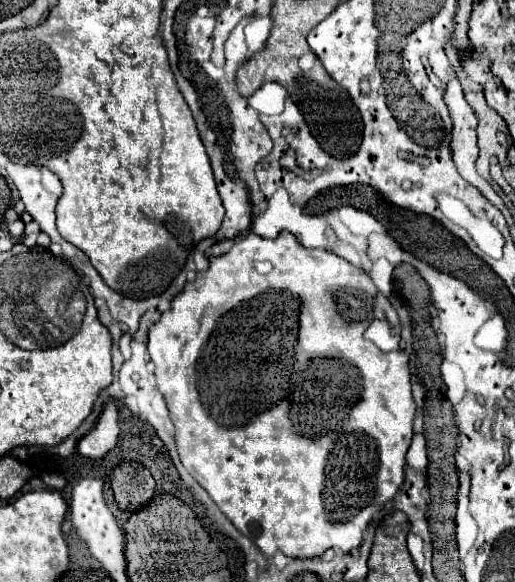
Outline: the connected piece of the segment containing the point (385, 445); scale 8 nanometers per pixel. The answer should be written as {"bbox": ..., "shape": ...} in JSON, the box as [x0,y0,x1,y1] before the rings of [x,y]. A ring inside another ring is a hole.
{"bbox":[148,231,416,559],"shape":[[[282,231],[276,239],[262,239],[256,233],[248,233],[240,243],[220,255],[210,257],[210,269],[198,271],[192,283],[184,285],[184,291],[174,297],[170,309],[162,313],[160,321],[150,327],[150,341],[148,353],[154,363],[156,387],[164,395],[170,419],[176,427],[176,445],[182,463],[186,465],[188,473],[208,491],[212,501],[220,507],[220,511],[232,521],[232,525],[252,539],[256,547],[272,557],[276,551],[282,551],[286,557],[296,559],[314,559],[322,557],[320,553],[328,549],[340,549],[350,553],[358,549],[362,543],[362,533],[370,525],[376,511],[380,511],[388,501],[392,501],[402,483],[404,483],[404,467],[406,467],[406,451],[412,441],[412,423],[416,415],[416,403],[412,397],[412,383],[410,383],[410,369],[408,369],[408,355],[404,345],[398,351],[382,353],[372,341],[366,341],[362,335],[372,319],[386,319],[392,325],[398,325],[398,313],[384,297],[378,293],[376,285],[372,283],[370,275],[364,269],[354,267],[352,263],[344,261],[342,257],[324,251],[324,249],[306,249],[298,243],[298,239]],[[326,361],[338,361],[338,367],[332,369],[314,369]],[[356,483],[360,487],[376,487],[376,489],[350,489]]]}

